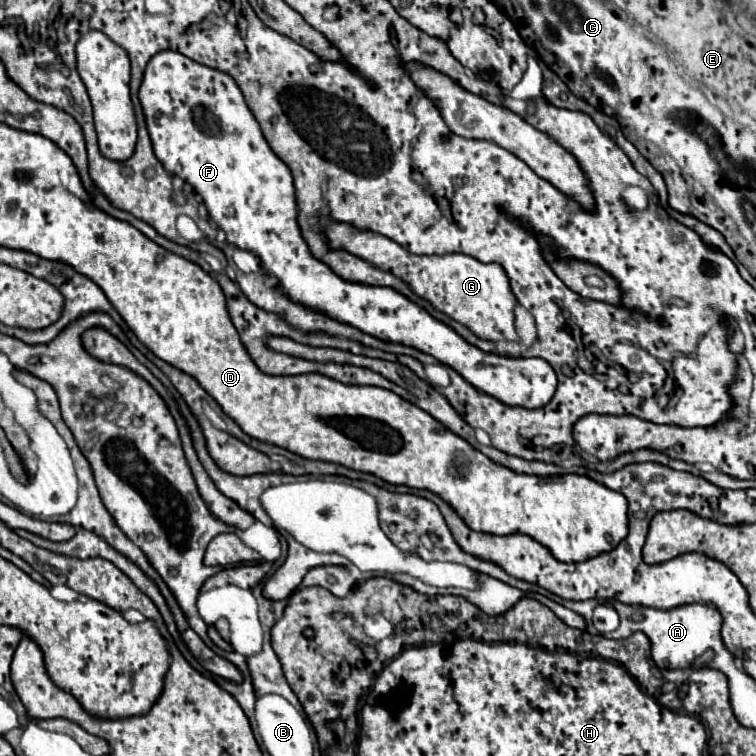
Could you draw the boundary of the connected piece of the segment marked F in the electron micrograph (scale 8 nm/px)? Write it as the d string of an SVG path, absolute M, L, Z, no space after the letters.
M159 51L147 63L145 77L139 89L139 99L147 119L153 151L157 159L163 163L163 167L169 173L181 177L185 183L189 183L195 189L195 193L201 195L209 211L209 219L219 229L225 231L227 243L245 251L253 251L261 259L261 265L267 269L267 273L279 279L279 285L291 297L291 301L303 303L305 307L317 309L319 313L329 313L329 317L341 323L349 323L373 337L393 341L393 343L403 343L423 353L429 353L435 359L439 359L443 365L455 369L475 389L495 397L497 401L505 405L521 407L521 409L541 409L553 399L557 377L553 367L547 361L485 353L479 347L467 343L461 335L457 335L445 323L433 319L423 307L415 305L413 301L409 301L405 295L397 293L395 289L345 281L337 277L323 261L313 257L297 223L299 209L295 199L293 173L269 147L257 119L253 117L251 109L247 107L243 99L241 89L227 73L195 63L177 51Z

